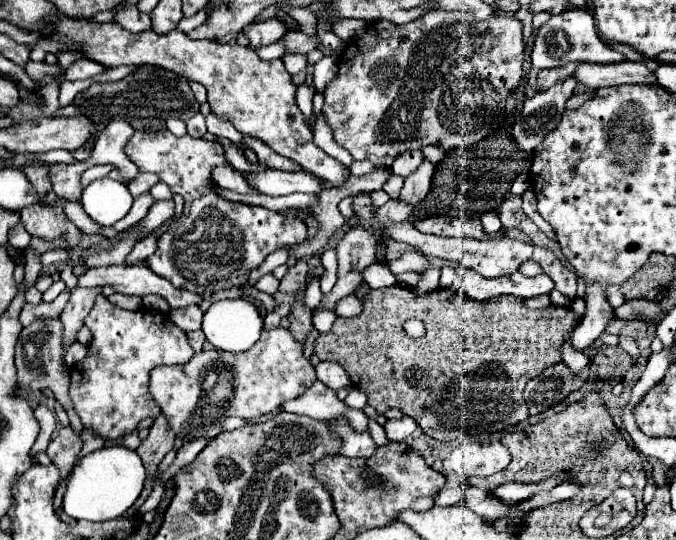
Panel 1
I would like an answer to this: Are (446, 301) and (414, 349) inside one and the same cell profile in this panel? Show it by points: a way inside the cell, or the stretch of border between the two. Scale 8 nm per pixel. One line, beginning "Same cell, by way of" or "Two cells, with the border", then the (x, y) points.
Same cell, by way of (423, 345)

